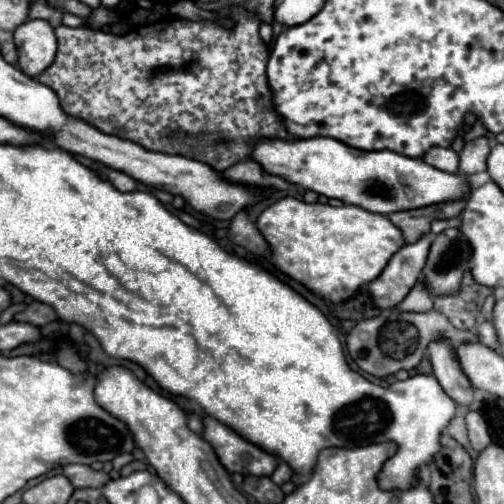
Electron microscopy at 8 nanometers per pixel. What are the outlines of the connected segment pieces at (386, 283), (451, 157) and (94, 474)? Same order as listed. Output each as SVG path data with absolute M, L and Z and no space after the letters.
M423 236L417 244L405 244L387 264L387 268L375 278L367 290L377 308L395 308L417 284L421 270L429 254L429 236Z
M435 146L423 156L423 160L443 172L457 172L457 168L459 168L459 156L451 148L437 148Z
M67 464L63 474L71 480L73 488L103 488L109 482L109 476L103 470L93 470L85 464Z

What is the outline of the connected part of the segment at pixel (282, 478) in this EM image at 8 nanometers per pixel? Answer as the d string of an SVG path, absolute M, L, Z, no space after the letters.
M281 462L279 466L277 466L277 470L273 472L273 476L271 476L271 480L277 484L277 486L281 486L281 484L285 484L287 480L291 480L291 468L285 464L285 462Z

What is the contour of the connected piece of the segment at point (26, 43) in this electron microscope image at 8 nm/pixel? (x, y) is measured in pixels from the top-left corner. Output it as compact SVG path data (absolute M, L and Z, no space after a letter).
M27 20L15 30L15 46L19 54L17 66L23 74L35 78L55 58L57 38L47 20Z

